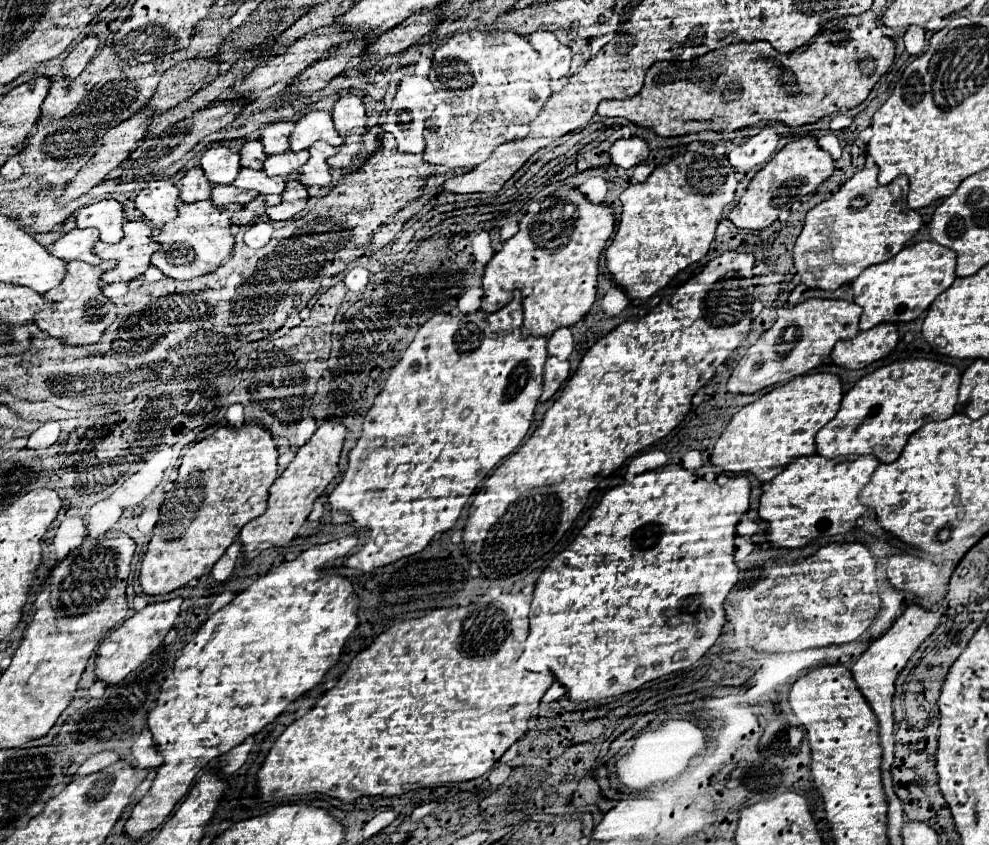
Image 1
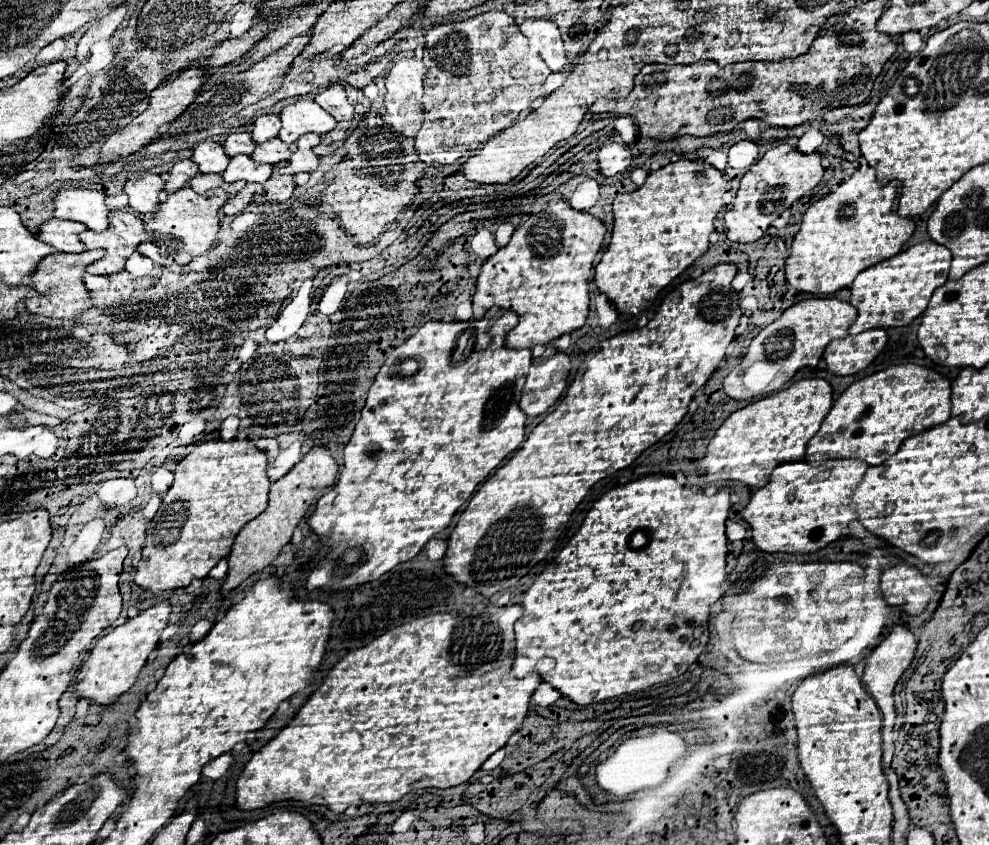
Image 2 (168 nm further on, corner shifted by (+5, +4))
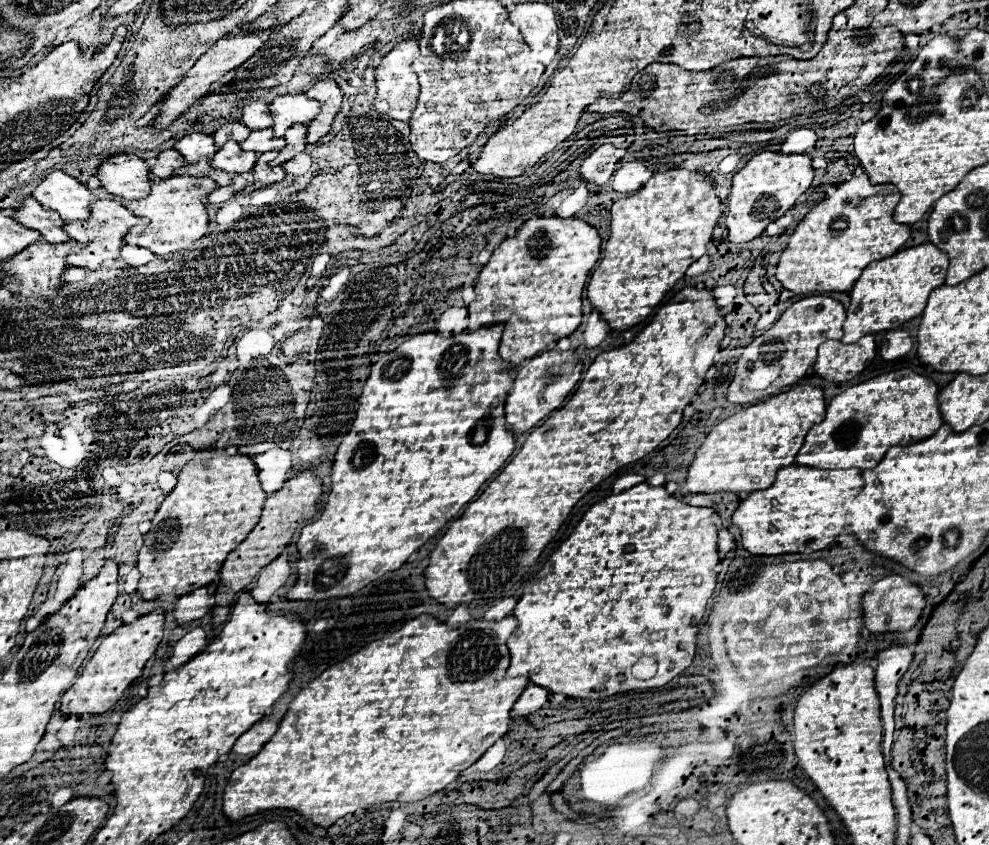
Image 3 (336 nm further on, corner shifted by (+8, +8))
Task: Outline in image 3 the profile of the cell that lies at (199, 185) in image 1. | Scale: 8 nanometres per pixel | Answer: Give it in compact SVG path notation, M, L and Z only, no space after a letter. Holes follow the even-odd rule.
M162 150L156 158L154 158L154 164L150 166L150 172L154 178L168 178L174 174L176 168L180 168L184 164L184 158L180 156L180 152L176 150Z

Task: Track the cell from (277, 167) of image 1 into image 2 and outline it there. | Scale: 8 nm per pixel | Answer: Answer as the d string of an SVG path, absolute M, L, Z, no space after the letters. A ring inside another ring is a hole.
M279 138L267 140L263 144L257 144L255 152L251 154L251 158L255 162L265 162L265 164L279 164L283 160L289 160L291 154L295 152L295 144L285 144Z

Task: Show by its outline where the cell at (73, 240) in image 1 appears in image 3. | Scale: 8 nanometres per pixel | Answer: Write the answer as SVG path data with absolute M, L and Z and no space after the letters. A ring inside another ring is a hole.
M32 196L26 198L20 208L8 210L8 214L12 218L16 218L20 224L24 224L26 228L38 230L42 234L42 238L52 244L68 240L68 234L62 228L62 224L64 224L62 218L52 210L44 210Z

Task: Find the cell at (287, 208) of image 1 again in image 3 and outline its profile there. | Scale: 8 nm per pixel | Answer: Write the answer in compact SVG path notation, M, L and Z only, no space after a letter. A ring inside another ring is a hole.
M266 152L266 154L260 154L260 158L256 160L256 170L252 170L254 174L254 188L264 188L268 184L274 184L274 182L280 182L284 180L284 168L282 166L270 166L268 162L274 160L278 154L276 152Z

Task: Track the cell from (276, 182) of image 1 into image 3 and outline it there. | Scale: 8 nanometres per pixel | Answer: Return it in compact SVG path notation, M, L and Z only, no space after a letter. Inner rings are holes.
M228 140L222 148L216 150L216 156L208 160L212 168L230 172L230 174L240 174L240 172L250 172L256 164L258 154L256 152L244 152L236 140Z

